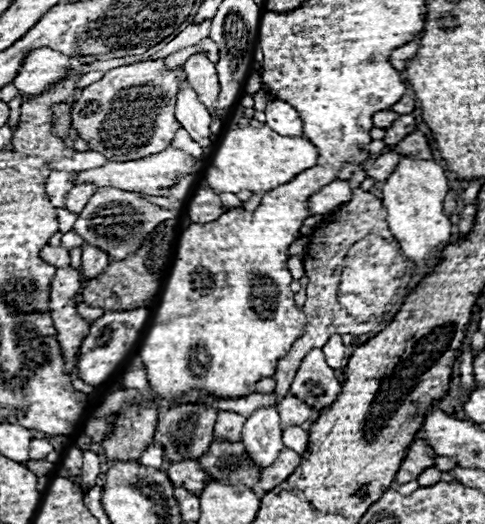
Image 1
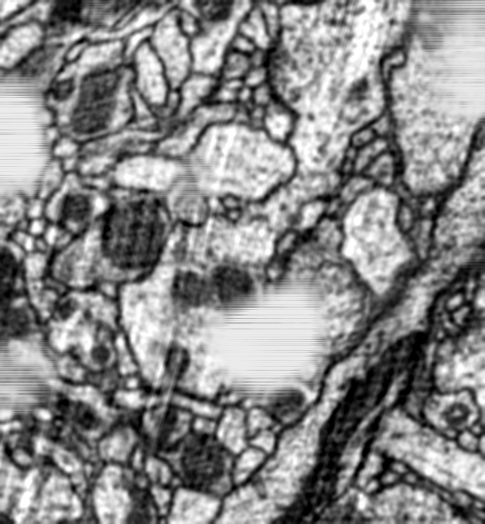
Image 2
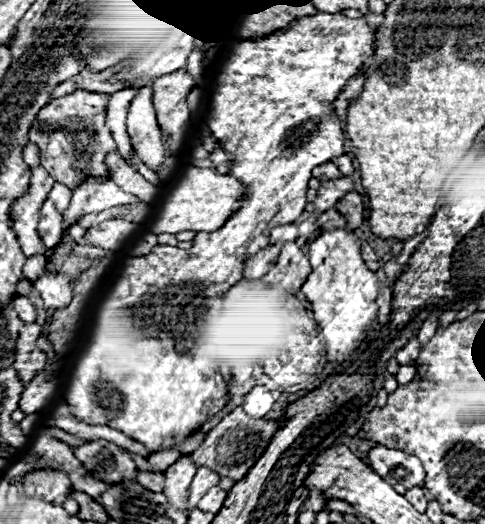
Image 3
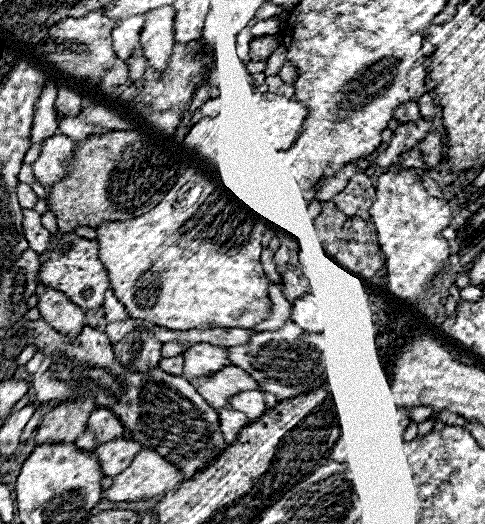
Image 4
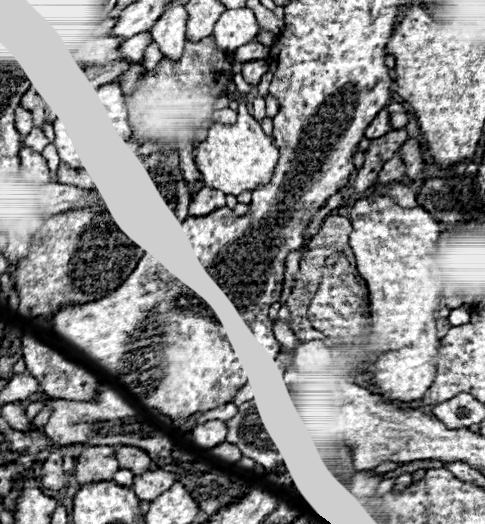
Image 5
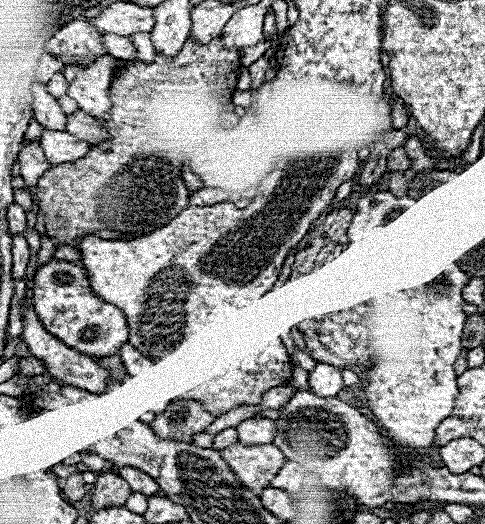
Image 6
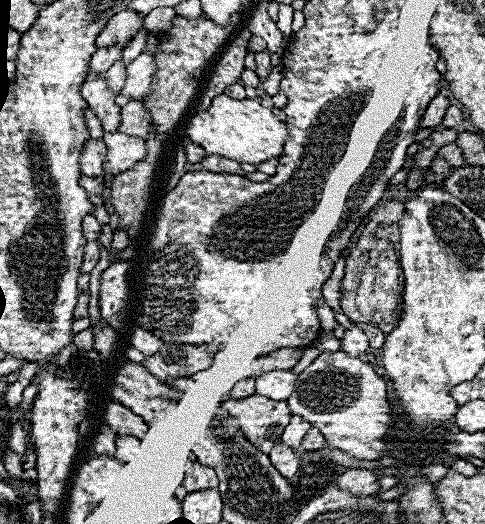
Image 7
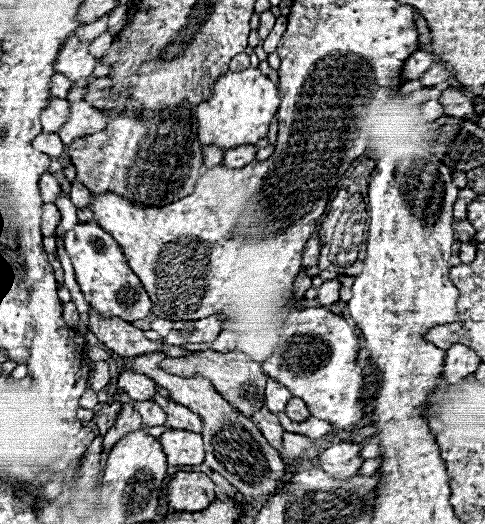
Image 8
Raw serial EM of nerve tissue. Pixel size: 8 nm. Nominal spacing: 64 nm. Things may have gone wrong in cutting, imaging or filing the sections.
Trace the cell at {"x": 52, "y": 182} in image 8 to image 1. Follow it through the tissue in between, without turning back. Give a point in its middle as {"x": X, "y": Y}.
{"x": 57, "y": 256}

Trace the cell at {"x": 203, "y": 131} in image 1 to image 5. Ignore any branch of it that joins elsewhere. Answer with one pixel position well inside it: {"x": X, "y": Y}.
{"x": 171, "y": 31}

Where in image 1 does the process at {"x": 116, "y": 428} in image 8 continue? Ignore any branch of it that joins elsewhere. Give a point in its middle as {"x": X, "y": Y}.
{"x": 134, "y": 429}

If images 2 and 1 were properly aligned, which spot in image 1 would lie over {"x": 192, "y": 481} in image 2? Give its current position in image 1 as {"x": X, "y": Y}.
{"x": 224, "y": 482}

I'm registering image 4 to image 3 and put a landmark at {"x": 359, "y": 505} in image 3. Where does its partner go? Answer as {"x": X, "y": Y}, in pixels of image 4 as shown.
{"x": 451, "y": 408}

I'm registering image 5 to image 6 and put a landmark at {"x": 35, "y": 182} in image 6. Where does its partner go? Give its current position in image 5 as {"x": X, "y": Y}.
{"x": 20, "y": 246}

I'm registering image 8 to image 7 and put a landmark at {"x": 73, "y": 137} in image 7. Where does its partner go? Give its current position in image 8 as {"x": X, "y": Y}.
{"x": 42, "y": 105}

